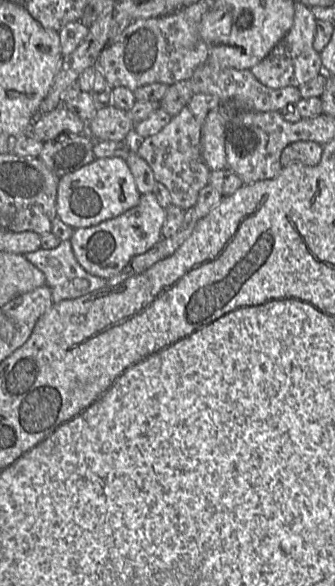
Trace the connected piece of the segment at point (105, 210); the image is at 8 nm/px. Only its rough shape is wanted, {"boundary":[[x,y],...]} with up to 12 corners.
{"boundary":[[124,158],[61,177],[57,217],[89,228],[137,206]]}

